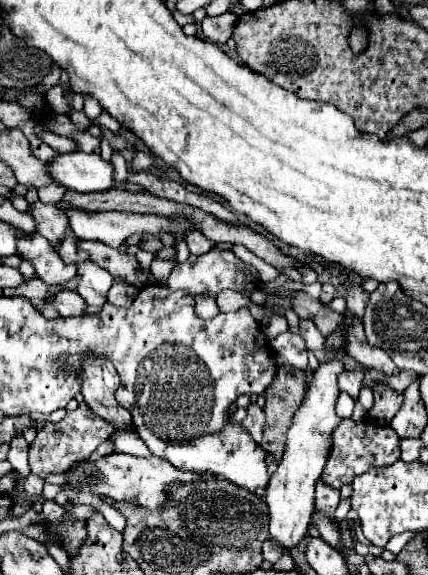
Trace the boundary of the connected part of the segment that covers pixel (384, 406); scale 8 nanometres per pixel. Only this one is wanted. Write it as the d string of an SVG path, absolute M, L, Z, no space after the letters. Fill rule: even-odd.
M387 385L375 387L375 405L369 411L369 419L375 425L389 425L393 415L401 409L403 395L391 391Z

